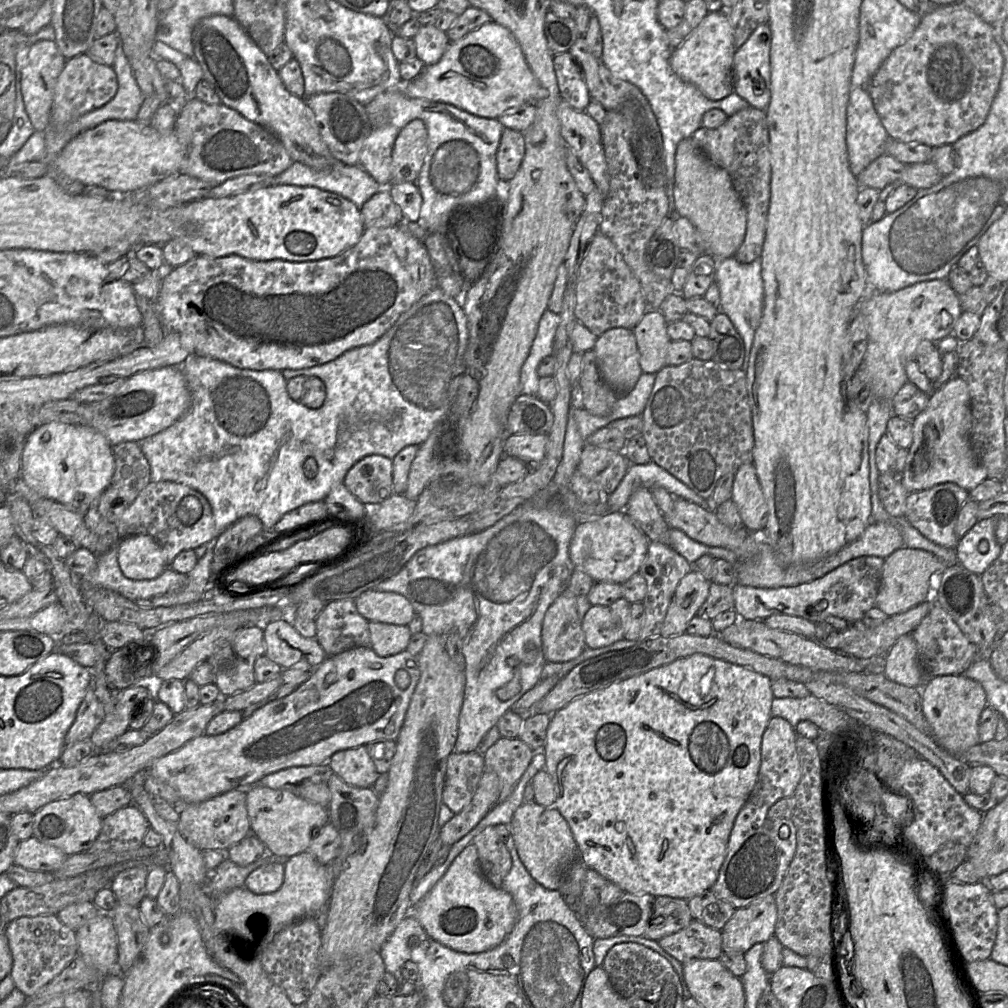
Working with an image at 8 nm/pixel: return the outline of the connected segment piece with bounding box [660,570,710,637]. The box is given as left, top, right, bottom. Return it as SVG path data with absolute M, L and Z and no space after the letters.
M694 570L686 574L676 587L668 607L660 636L671 637L686 631L689 621L709 595L710 581L705 580Z

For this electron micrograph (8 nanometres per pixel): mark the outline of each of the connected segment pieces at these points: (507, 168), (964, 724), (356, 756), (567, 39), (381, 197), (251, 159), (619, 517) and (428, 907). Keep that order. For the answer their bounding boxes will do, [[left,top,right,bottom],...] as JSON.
[[496,128,525,185],[921,674,988,756],[327,745,380,788],[544,11,580,55],[360,188,403,227],[174,96,293,186],[569,511,649,584],[411,843,517,953]]

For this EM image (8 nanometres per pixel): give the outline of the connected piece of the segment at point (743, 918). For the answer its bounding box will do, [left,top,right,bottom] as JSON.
[721,895,776,954]

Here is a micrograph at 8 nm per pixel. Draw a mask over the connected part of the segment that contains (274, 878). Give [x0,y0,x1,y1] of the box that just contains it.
[244,860,284,894]

